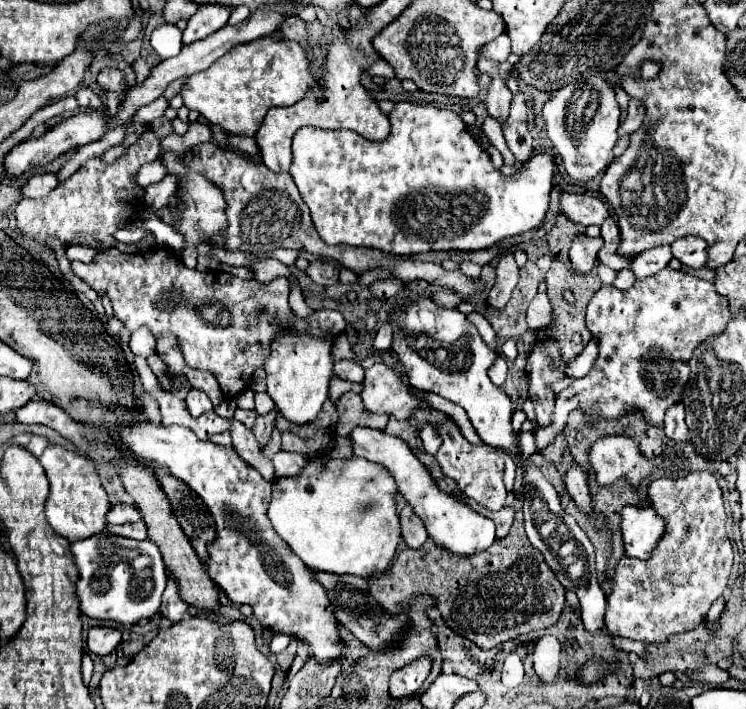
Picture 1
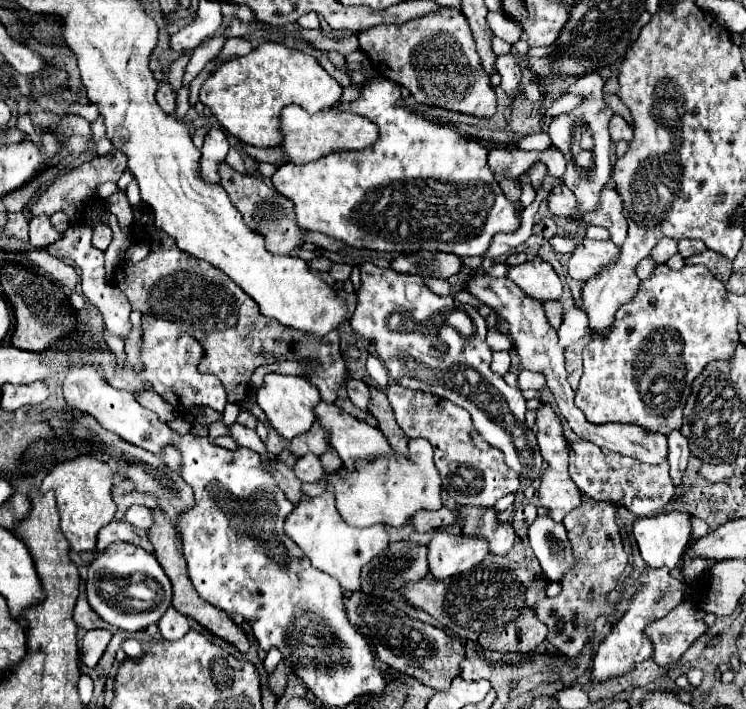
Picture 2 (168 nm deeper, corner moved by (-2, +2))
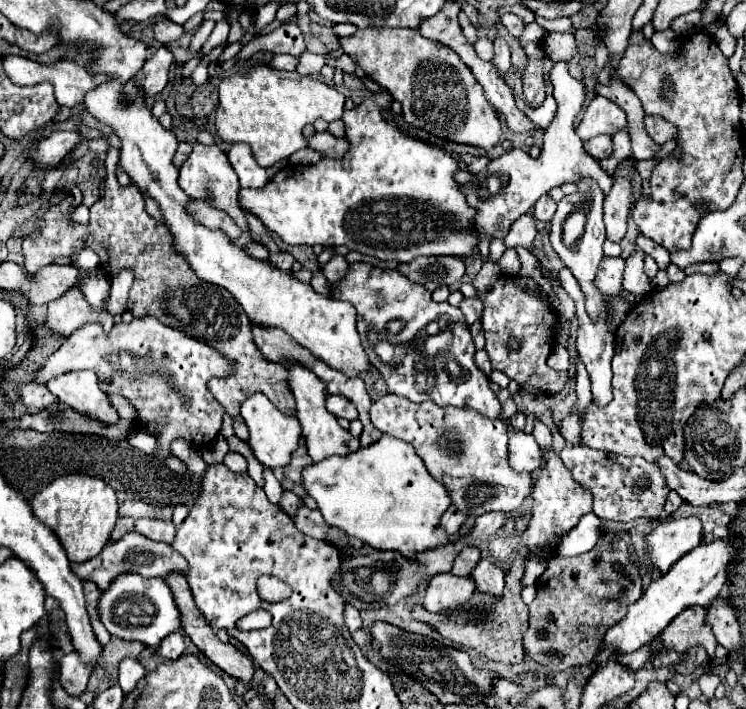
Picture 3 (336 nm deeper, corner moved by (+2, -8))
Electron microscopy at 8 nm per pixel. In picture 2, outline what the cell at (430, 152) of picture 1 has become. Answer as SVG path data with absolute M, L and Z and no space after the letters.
M377 75L361 89L359 99L335 107L335 111L359 113L375 123L379 139L373 145L351 153L331 153L305 165L281 165L273 173L271 183L293 203L301 229L325 233L351 247L385 253L413 253L425 249L455 253L459 257L483 255L495 233L517 231L521 223L513 203L503 195L495 175L487 167L487 149L473 139L461 137L449 125L435 125L409 109L393 107L391 101L399 99L400 88L393 81Z

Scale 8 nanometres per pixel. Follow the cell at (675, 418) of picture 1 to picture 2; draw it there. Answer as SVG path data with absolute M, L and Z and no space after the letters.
M673 431L669 435L669 475L671 475L675 487L681 485L681 477L685 473L689 455L691 453L687 447L687 439L679 431Z

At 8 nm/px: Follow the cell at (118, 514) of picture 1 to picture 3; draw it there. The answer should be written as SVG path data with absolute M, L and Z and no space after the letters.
M137 519L135 521L135 533L145 535L153 541L171 543L175 537L177 527L171 521L157 521L157 519Z

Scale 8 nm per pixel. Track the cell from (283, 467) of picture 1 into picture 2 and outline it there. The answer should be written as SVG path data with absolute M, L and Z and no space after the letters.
M409 439L409 455L377 455L373 459L357 461L355 469L339 467L329 477L321 465L321 459L313 453L297 459L293 467L295 475L305 483L319 483L325 479L325 489L333 491L337 511L345 523L353 527L371 527L377 523L391 527L405 527L417 511L437 511L441 503L441 477L433 463L431 443L425 439Z

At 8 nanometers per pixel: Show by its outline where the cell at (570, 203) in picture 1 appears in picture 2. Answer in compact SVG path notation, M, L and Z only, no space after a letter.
M557 183L547 197L547 209L551 215L565 219L575 209L575 195L563 183Z

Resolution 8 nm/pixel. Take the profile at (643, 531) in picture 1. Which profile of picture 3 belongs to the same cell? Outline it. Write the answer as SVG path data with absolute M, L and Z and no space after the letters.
M697 517L671 519L659 523L645 535L645 555L651 567L665 575L669 567L701 543L701 521Z

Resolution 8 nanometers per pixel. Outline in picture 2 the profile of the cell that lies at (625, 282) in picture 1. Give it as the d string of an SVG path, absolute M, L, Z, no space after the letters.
M651 257L643 259L643 261L637 265L637 277L639 277L639 279L647 279L647 277L651 277L651 273L655 271L655 267L657 267L657 263L655 263Z

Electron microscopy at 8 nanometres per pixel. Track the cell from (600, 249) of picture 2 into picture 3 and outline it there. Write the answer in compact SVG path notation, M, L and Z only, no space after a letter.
M605 257L603 263L599 263L599 271L595 275L595 287L603 291L603 295L615 295L621 289L625 271L625 259L623 257Z

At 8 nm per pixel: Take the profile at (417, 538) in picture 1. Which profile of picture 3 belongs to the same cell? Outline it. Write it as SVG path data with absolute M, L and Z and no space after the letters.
M451 505L451 507L443 513L443 519L441 519L439 527L441 527L443 531L447 531L449 535L455 535L455 533L461 529L461 525L465 523L465 519L467 519L467 517L465 517L461 511L457 511L455 505Z

